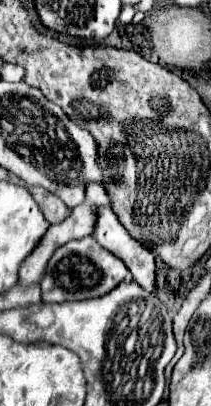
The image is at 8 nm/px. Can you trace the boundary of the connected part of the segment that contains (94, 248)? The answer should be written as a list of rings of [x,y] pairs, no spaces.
[[[83,237],[79,241],[69,241],[67,245],[61,245],[51,261],[47,263],[47,273],[41,281],[41,293],[45,303],[63,303],[63,301],[83,301],[93,297],[103,297],[111,289],[115,289],[125,277],[127,267],[119,257],[111,255],[107,249],[103,249],[93,237]]]

